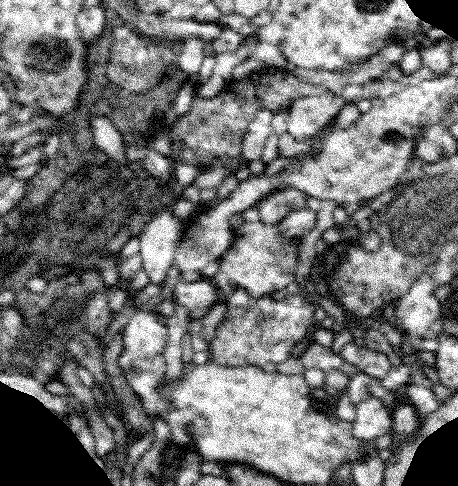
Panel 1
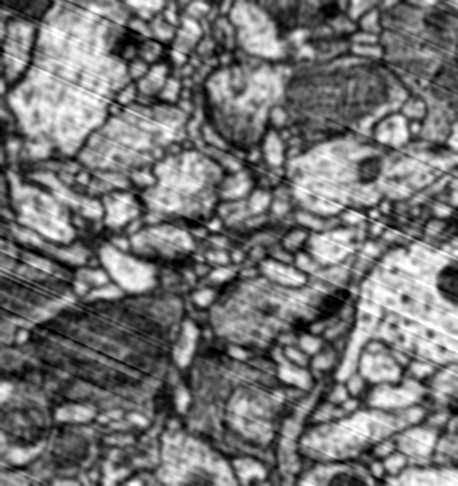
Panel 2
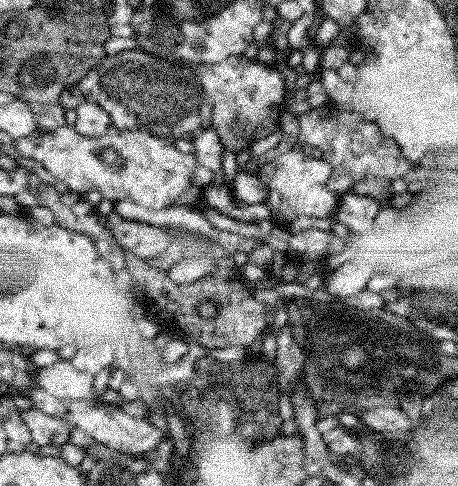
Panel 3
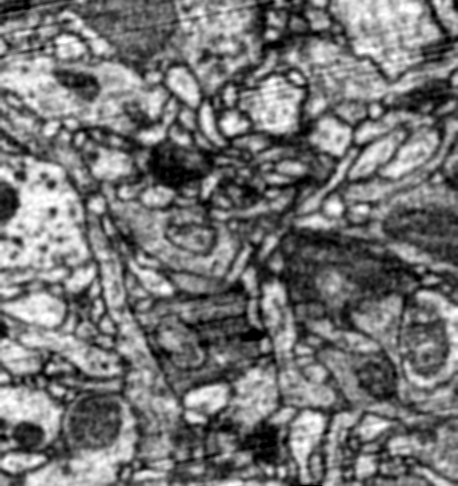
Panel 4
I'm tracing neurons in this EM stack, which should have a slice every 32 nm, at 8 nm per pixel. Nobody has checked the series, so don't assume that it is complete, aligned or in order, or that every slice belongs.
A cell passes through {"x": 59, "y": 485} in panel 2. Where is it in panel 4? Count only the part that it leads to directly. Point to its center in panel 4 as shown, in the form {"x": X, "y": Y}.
{"x": 372, "y": 426}

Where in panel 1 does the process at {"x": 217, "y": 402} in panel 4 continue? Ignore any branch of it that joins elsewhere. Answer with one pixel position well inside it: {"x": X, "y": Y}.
{"x": 90, "y": 23}

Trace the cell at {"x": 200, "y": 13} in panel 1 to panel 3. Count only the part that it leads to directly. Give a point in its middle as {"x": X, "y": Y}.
{"x": 129, "y": 391}

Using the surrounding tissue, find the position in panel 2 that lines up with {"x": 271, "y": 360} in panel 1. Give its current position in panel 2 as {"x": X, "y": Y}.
{"x": 120, "y": 112}

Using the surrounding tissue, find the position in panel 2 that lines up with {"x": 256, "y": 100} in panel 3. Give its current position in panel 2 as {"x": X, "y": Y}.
{"x": 230, "y": 100}

